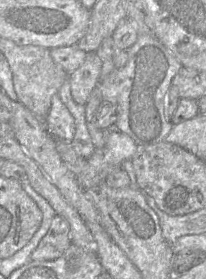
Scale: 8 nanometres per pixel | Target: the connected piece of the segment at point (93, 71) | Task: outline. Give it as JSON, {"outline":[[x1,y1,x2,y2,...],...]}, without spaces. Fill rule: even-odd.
{"outline":[[96,52,87,53,82,66,68,75,73,100,85,105,91,92,100,82,102,61]]}

